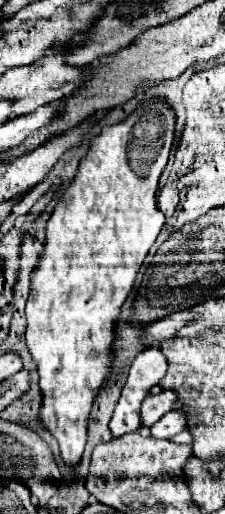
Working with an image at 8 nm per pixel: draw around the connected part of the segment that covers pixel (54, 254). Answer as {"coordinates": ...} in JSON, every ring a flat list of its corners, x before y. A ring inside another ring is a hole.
{"coordinates":[[161,101,157,103,147,103,141,105,135,113,131,113,123,123,119,125,105,125,101,129,101,133,97,137,91,139,91,147,89,153,81,159,79,163,79,171,75,175,75,179,71,181,71,185,63,191,63,195,59,197,51,219,47,221,47,241,45,241,45,253,39,259,39,265,35,267,35,271,31,273,31,297,27,301,27,349,33,357,33,363,37,367,39,373,39,387,41,387,41,407,39,407,39,421,41,425,57,439,59,449,61,449,61,459,67,467,73,467,81,461,85,443,87,443,87,421,89,421,89,413,93,409,93,403,99,395,99,391,109,383,111,373,113,373,113,361,115,361,115,329,117,329,117,321,119,321,119,313,121,307,125,305,133,285,135,285,135,273,139,273,139,265,143,265,143,259,147,255,147,251,151,249,151,245,155,243,157,235,161,233,163,225,165,225,165,215,157,209,155,203,155,191,157,191,157,181,159,175,163,173,167,159,169,159,169,151,171,151,171,143,173,143,173,129,175,129,175,113]]}

